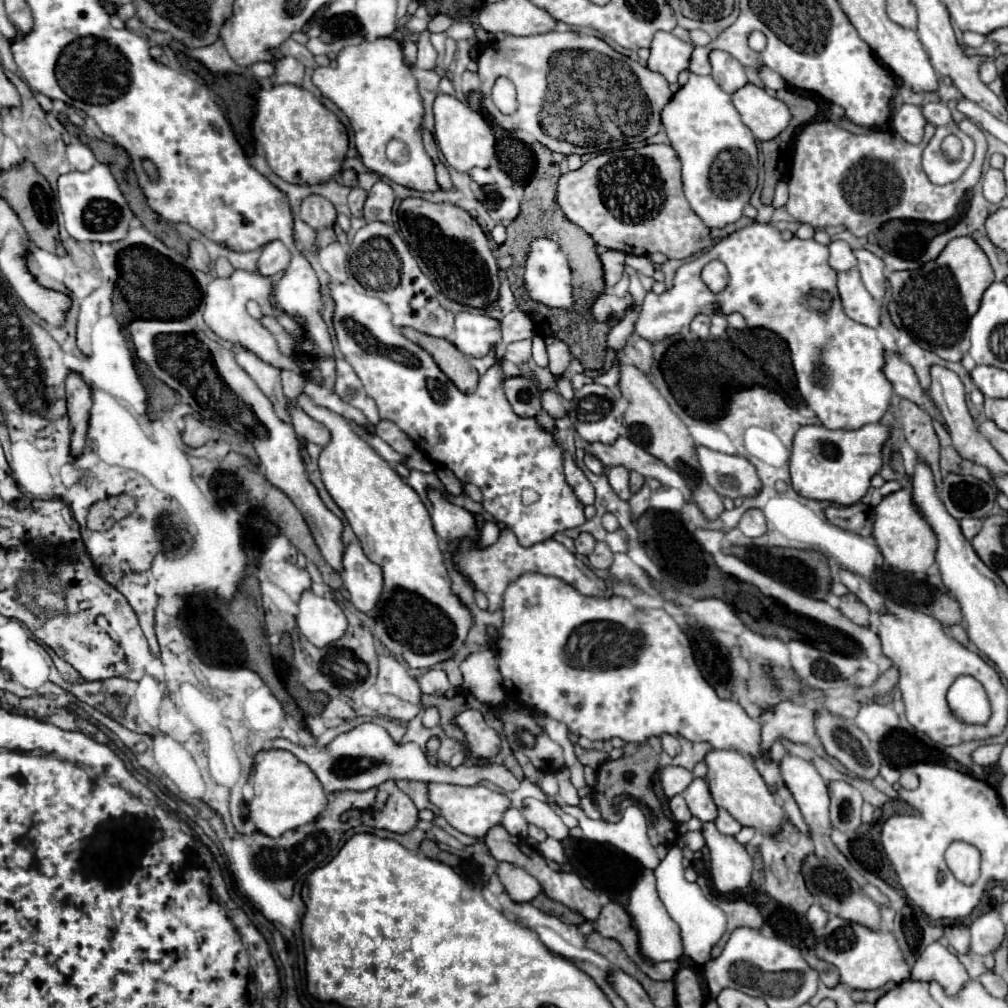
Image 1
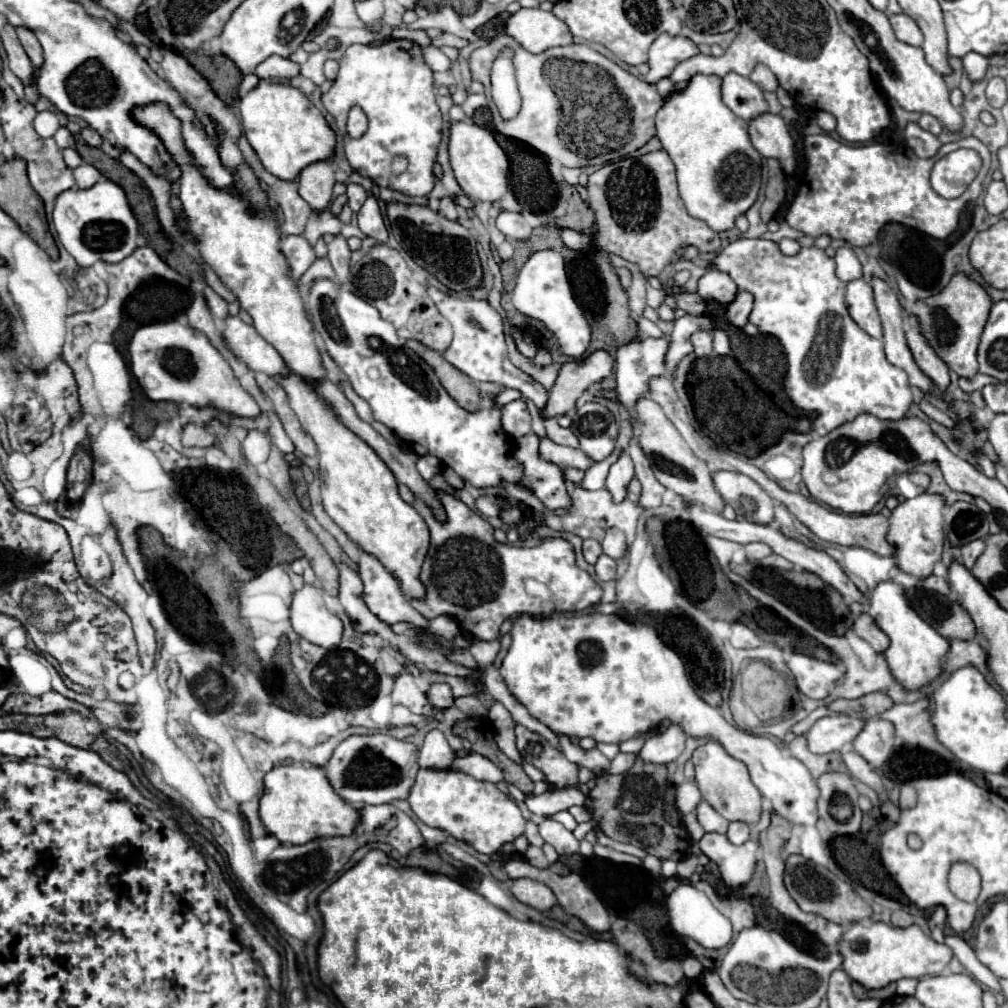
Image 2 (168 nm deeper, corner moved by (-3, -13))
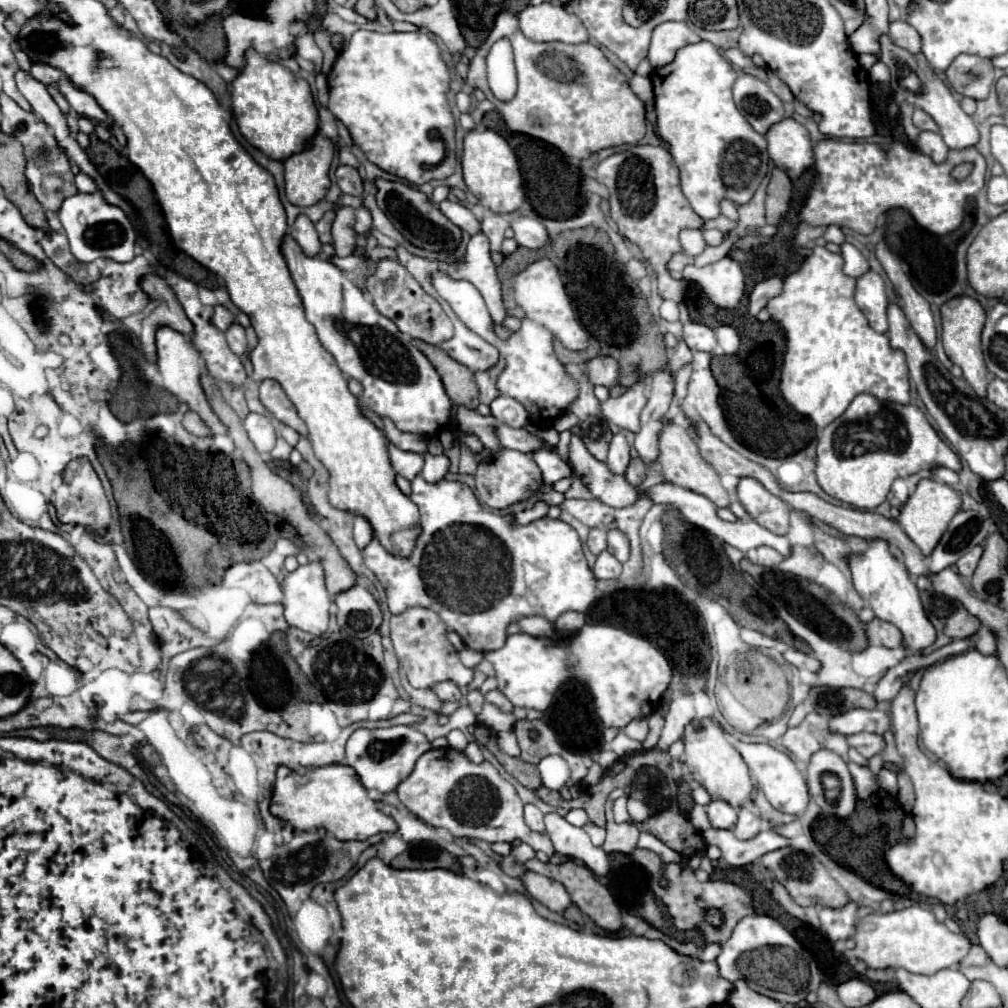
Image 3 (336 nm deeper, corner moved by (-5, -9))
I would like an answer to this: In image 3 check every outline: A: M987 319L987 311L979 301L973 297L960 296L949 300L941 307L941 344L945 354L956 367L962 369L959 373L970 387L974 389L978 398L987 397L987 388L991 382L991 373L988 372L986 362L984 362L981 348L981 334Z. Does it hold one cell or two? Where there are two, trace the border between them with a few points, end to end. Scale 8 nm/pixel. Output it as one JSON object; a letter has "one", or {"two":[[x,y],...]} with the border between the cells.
{"A":"one"}

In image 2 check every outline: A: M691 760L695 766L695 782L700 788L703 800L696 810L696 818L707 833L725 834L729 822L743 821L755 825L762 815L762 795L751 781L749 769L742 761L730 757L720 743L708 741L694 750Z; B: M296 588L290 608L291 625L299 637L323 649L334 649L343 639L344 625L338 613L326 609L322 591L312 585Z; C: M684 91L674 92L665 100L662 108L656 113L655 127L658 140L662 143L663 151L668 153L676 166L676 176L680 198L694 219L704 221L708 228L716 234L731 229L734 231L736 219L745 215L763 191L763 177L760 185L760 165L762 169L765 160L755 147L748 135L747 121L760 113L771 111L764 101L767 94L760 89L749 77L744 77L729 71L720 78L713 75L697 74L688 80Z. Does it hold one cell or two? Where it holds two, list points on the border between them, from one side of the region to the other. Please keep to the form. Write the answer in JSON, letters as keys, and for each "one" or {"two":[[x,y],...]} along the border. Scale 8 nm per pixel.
{"A":{"two":[[703,800],[716,811],[728,822]]},"B":"one","C":{"two":[[721,78],[721,99],[746,122]]}}

